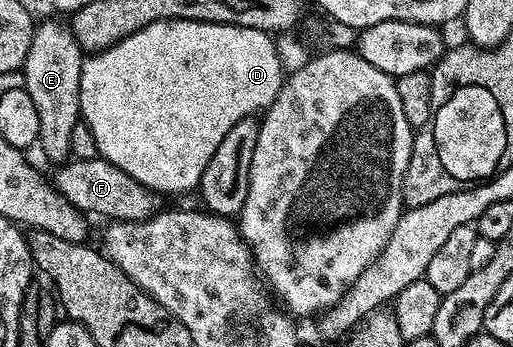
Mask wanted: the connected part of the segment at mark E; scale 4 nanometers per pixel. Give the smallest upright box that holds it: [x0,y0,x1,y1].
[20,19,84,165]

